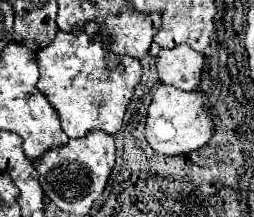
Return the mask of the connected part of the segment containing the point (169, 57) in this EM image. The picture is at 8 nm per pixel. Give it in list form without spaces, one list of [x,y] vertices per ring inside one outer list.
[[[179,44],[171,50],[161,50],[157,58],[159,80],[179,90],[197,90],[201,84],[203,64],[205,56],[187,44]]]

